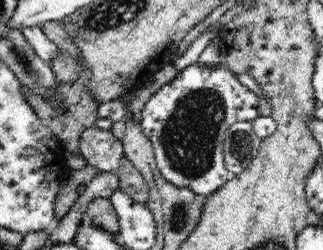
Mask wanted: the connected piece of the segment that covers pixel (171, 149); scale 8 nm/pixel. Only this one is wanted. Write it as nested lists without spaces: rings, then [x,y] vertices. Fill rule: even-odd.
[[[194,63],[182,69],[173,80],[164,84],[145,103],[144,109],[137,114],[144,134],[154,148],[158,171],[166,181],[178,188],[188,188],[192,192],[208,197],[225,182],[234,178],[225,165],[223,139],[227,128],[235,122],[251,122],[258,118],[259,98],[242,85],[227,63],[220,66],[202,66]]]

